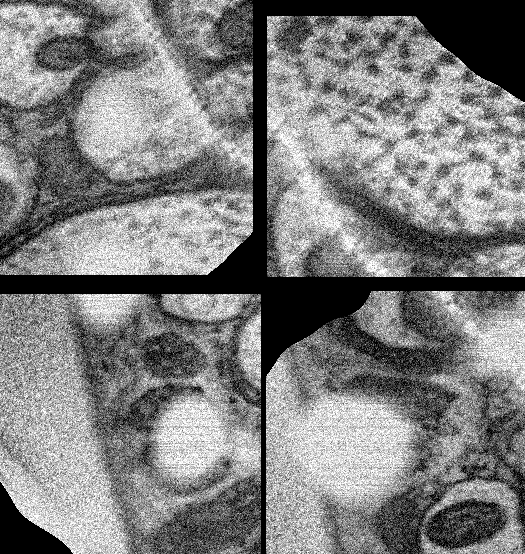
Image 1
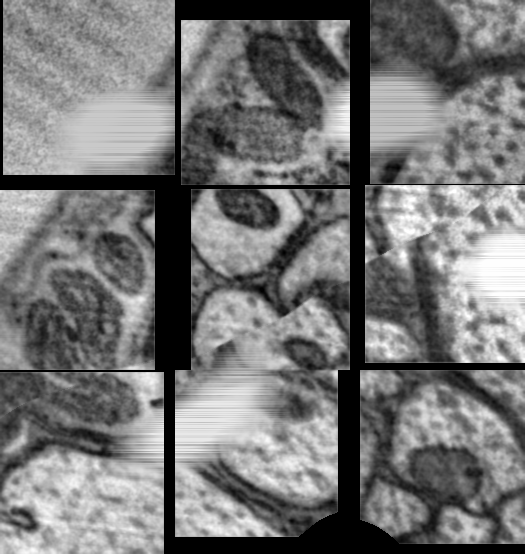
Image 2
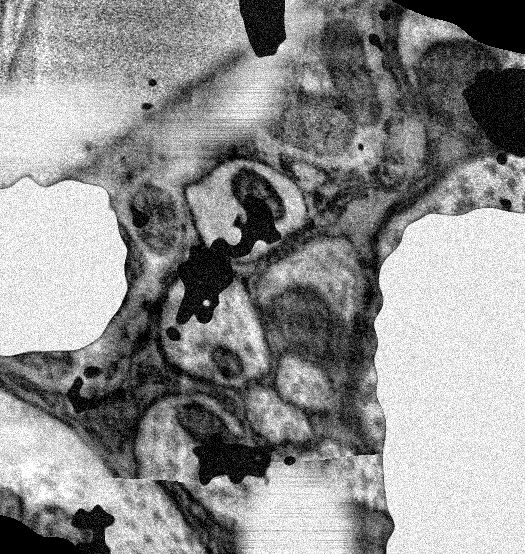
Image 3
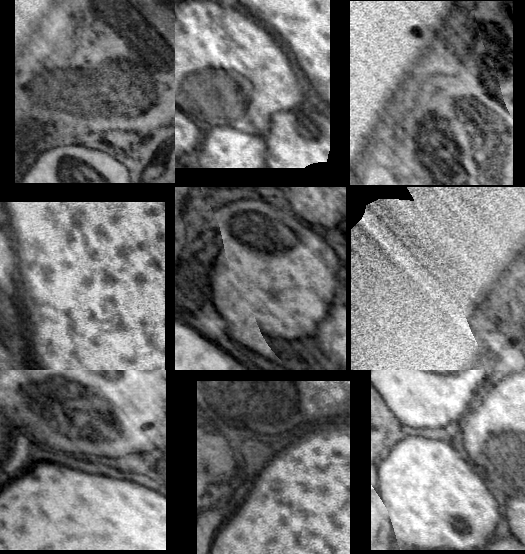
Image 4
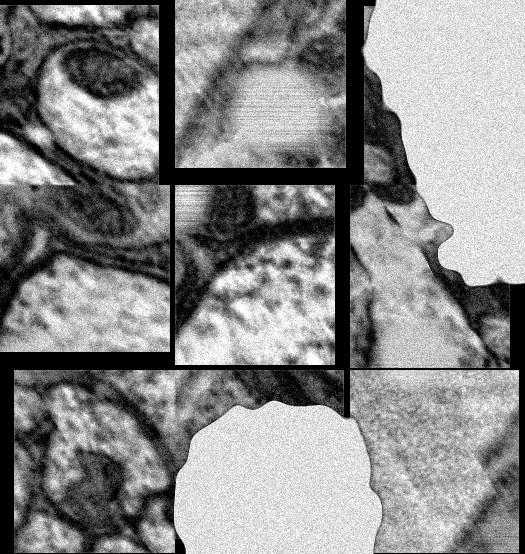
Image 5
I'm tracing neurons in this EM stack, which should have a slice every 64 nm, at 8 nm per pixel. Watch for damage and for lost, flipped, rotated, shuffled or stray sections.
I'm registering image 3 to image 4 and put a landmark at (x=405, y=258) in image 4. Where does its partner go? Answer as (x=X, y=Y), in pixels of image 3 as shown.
(x=109, y=1)

